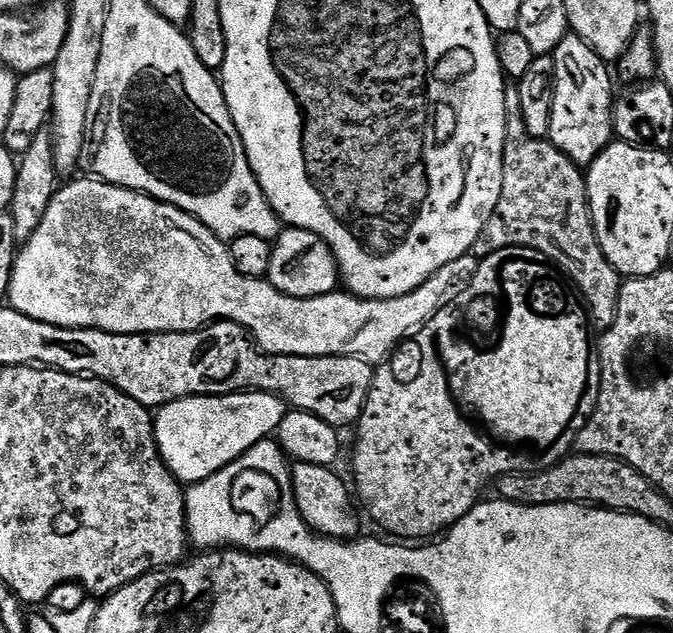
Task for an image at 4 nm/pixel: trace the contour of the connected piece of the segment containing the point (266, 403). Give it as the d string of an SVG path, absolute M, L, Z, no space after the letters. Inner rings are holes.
M231 392L225 396L187 396L155 413L156 445L181 485L191 486L218 474L250 446L269 439L284 420L286 404L266 392Z

